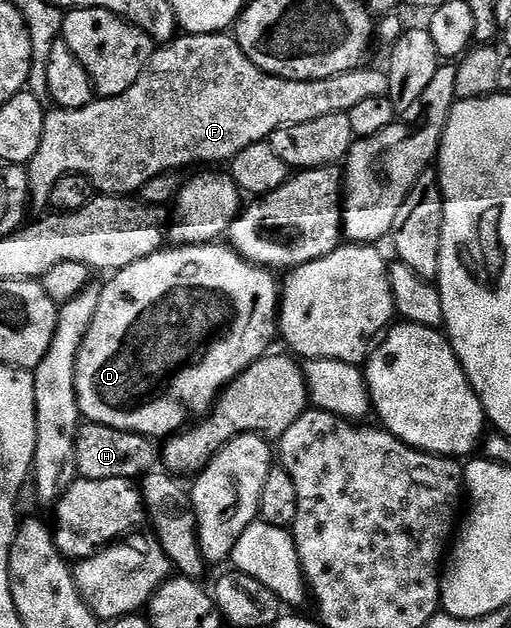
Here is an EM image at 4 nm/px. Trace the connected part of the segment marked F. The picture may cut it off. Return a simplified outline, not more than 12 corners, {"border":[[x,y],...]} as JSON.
{"border":[[228,32],[162,44],[123,95],[46,112],[32,208],[232,162],[388,97],[388,72],[265,73]]}

